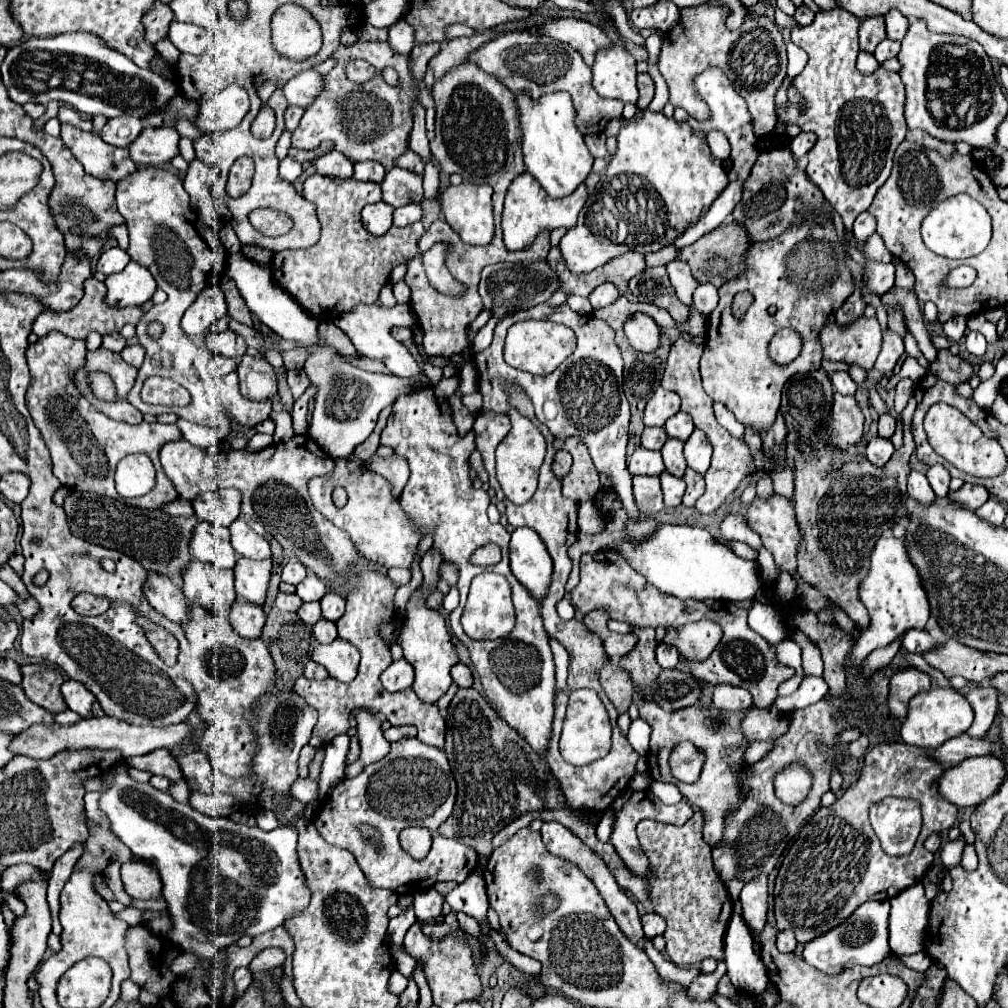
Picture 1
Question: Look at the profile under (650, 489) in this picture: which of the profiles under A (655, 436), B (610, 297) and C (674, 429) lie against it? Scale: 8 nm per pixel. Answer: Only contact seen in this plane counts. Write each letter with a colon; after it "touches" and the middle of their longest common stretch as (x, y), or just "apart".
A: apart
B: apart
C: apart

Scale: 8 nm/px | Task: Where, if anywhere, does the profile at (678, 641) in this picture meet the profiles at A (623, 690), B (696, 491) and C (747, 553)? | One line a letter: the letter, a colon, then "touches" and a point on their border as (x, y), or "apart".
A: apart
B: apart
C: apart

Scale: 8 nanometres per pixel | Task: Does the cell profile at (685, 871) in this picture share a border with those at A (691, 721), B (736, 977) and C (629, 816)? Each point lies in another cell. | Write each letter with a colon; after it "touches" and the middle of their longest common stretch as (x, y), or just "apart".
A: touches (703, 826)
B: touches (723, 936)
C: touches (660, 822)

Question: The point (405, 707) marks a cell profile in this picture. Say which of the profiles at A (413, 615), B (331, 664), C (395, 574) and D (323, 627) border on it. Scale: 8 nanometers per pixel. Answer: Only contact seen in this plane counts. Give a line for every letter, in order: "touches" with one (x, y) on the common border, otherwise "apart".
A: touches (421, 698)
B: touches (358, 665)
C: touches (390, 580)
D: touches (336, 630)

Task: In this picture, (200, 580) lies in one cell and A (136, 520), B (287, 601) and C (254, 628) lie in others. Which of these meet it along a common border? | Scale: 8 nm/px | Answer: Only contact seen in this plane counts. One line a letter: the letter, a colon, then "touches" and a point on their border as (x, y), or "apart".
A: touches (186, 569)
B: apart
C: touches (231, 607)

